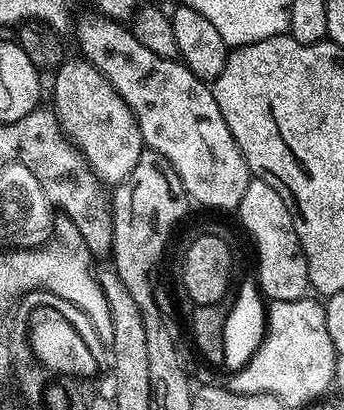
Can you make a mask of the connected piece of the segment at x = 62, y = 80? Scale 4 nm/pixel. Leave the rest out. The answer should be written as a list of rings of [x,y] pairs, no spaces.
[[[65,60],[55,71],[55,76],[52,78],[54,81],[51,108],[57,114],[61,132],[72,142],[74,148],[80,150],[82,156],[85,157],[86,164],[89,165],[97,180],[106,186],[109,184],[109,187],[116,187],[125,180],[127,175],[131,175],[135,163],[139,163],[141,158],[143,142],[139,123],[133,112],[127,107],[127,103],[123,103],[123,99],[115,91],[115,87],[111,87],[108,79],[90,61],[76,60]]]

